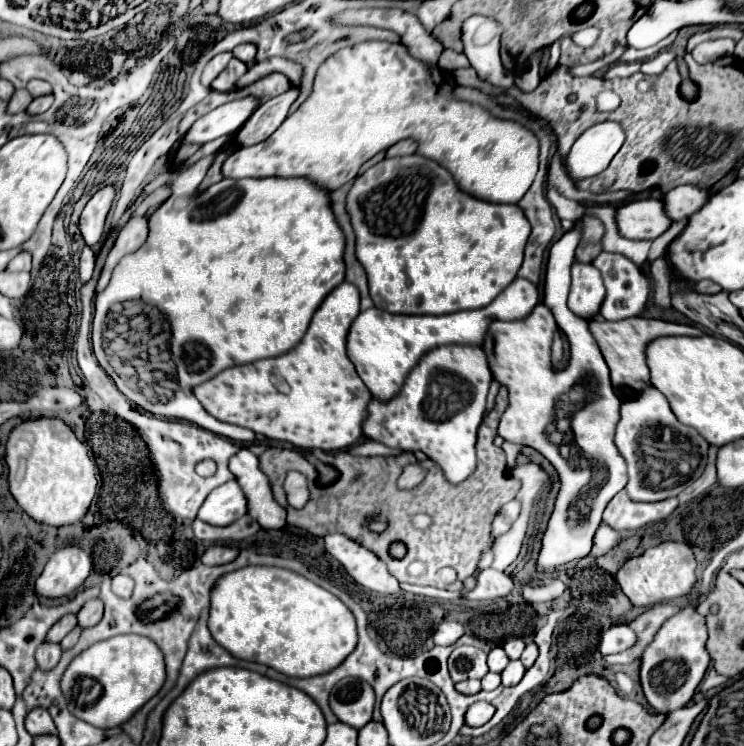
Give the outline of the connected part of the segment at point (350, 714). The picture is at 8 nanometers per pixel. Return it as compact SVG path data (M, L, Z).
M342 678L330 694L330 708L340 722L360 730L372 718L374 690L358 678Z

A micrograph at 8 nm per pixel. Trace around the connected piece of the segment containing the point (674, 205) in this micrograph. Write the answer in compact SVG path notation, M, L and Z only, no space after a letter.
M676 186L664 194L662 202L672 220L682 220L698 212L708 202L708 198L708 190L700 190L696 186Z

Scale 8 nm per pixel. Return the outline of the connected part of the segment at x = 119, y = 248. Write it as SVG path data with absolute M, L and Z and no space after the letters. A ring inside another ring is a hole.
M134 216L130 218L124 228L120 230L108 258L106 258L106 264L102 268L102 274L100 274L100 280L98 280L98 286L96 286L96 292L102 292L110 280L110 274L114 270L114 266L118 264L118 260L134 250L138 250L148 238L148 216Z

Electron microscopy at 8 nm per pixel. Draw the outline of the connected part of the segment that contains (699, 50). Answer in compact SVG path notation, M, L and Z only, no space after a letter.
M714 40L714 42L706 42L706 44L696 46L696 48L692 50L692 54L694 54L694 58L696 58L698 62L712 62L712 60L724 56L724 54L720 54L718 48L720 48L720 42Z

